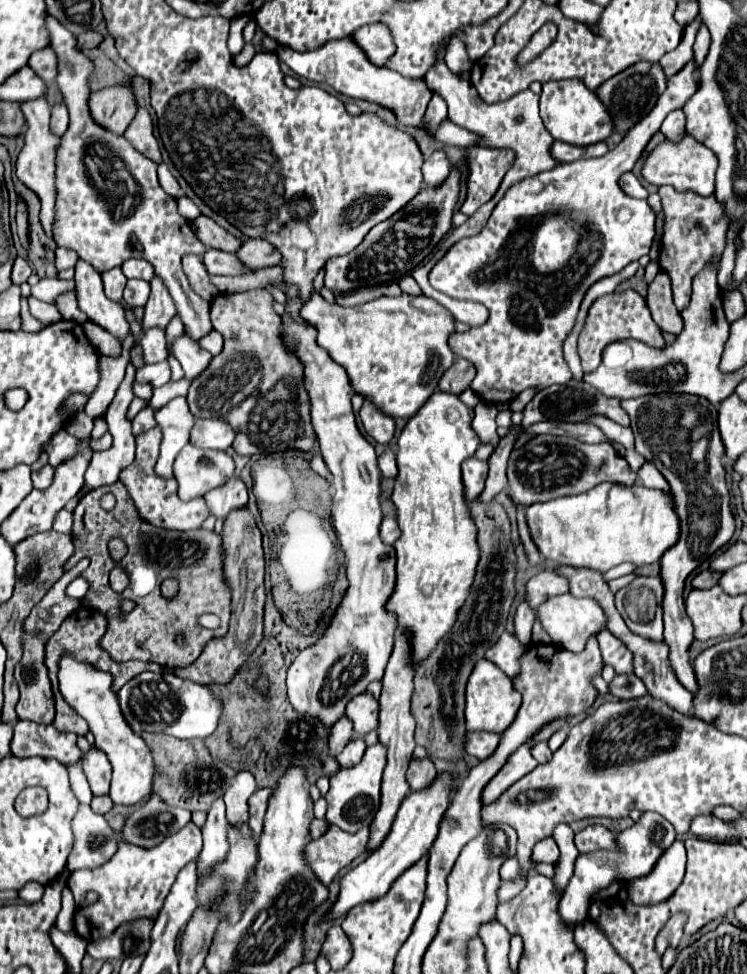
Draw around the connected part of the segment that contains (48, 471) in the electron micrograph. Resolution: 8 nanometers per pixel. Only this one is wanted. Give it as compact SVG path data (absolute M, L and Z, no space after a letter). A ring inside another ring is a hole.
M44 466L40 472L32 472L32 480L34 480L34 488L36 490L46 490L52 484L54 472L50 466Z

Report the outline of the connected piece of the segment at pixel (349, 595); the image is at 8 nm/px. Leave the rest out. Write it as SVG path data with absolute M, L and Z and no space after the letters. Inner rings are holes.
M288 298L288 302L286 302L288 314L282 316L282 324L284 324L284 332L282 332L284 336L282 336L282 338L284 338L284 344L286 344L288 348L292 348L292 352L296 352L296 356L304 362L304 370L306 370L306 390L308 390L310 402L312 402L312 424L314 424L314 430L316 430L316 436L318 436L318 442L320 442L322 458L324 458L328 470L330 470L332 476L334 476L334 488L336 488L336 492L334 492L334 500L332 500L332 528L334 528L336 538L338 538L338 542L340 542L340 546L342 546L342 550L344 550L344 556L346 556L346 576L348 576L350 588L348 588L348 592L346 592L342 604L340 604L340 608L336 610L336 614L334 614L330 626L326 628L322 640L318 640L318 642L316 642L314 646L310 646L310 648L302 650L302 652L298 654L298 658L292 662L292 666L290 666L290 670L288 670L288 698L290 698L292 706L294 706L298 712L308 712L308 714L312 714L312 716L318 716L324 724L328 724L328 727L331 727L343 715L344 708L346 708L346 706L344 706L344 704L346 704L346 696L356 696L356 694L360 694L362 690L366 690L366 686L368 686L372 680L380 680L380 678L384 676L384 666L386 666L386 662L388 662L388 658L390 658L390 654L392 654L394 632L396 632L396 616L386 610L386 598L388 598L388 594L392 594L392 586L396 584L396 552L394 552L392 546L388 546L388 544L384 544L384 542L380 540L380 522L382 522L382 510L380 510L380 504L382 504L380 470L378 470L374 446L360 434L360 430L358 430L358 426L356 426L356 422L354 422L354 412L352 412L352 404L350 404L350 398L352 398L354 390L352 390L352 386L350 386L348 374L346 374L346 370L344 370L340 364L336 364L336 362L330 358L330 354L328 354L324 348L320 348L320 346L316 344L316 328L306 326L306 322L300 318L300 314L298 314L300 306L302 306L300 300L290 300L290 298Z

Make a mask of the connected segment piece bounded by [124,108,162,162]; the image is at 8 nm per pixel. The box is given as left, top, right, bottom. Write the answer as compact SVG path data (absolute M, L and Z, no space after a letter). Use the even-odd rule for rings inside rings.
M146 108L138 110L136 118L126 128L124 136L132 142L132 146L136 146L136 150L140 150L142 154L146 154L154 162L162 162L158 142L156 142L154 134L152 134L152 118L150 118L150 114L148 114Z

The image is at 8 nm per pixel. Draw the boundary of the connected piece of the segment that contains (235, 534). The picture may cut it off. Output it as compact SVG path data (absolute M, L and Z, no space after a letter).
M248 506L232 510L224 520L224 548L226 548L226 578L232 586L232 622L224 638L212 640L200 658L188 668L176 668L176 676L200 682L200 684L228 684L240 670L240 666L252 656L256 646L264 636L264 552L262 552L262 534L256 526L256 520Z

